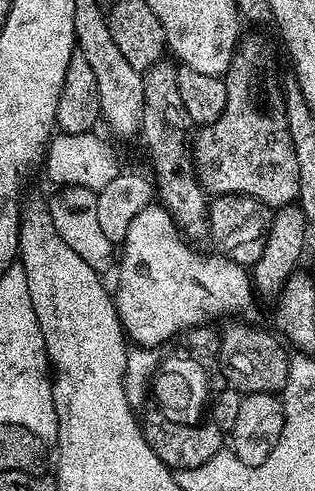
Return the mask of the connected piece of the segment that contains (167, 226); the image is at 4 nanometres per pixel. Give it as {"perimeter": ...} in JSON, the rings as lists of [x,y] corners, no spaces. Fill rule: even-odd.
{"perimeter":[[[151,202],[140,210],[128,226],[127,236],[120,243],[120,259],[116,264],[118,270],[118,285],[113,285],[112,295],[122,329],[135,345],[146,350],[154,350],[157,344],[173,338],[177,332],[185,333],[192,328],[209,325],[209,320],[223,318],[238,318],[241,312],[246,312],[256,301],[256,293],[252,287],[252,276],[243,265],[232,262],[227,256],[213,254],[205,256],[197,252],[188,243],[167,208]]]}

